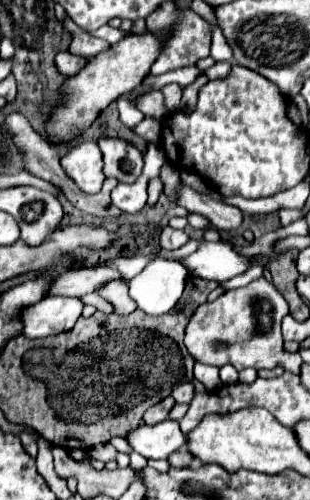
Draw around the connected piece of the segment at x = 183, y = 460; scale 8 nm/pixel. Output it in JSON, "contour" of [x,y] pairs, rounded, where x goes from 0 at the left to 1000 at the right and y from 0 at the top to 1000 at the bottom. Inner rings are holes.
{"contour":[[[574,898],[568,906],[555,906],[555,910],[542,914],[542,926],[548,926],[548,934],[606,934],[619,918],[626,918],[626,914],[619,914],[600,898]]]}

